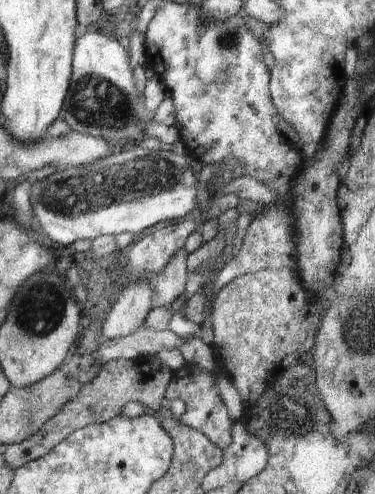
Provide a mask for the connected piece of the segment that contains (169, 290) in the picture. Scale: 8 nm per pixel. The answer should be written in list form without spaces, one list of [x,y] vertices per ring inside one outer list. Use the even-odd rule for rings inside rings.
[[[184,248],[180,249],[166,266],[151,280],[155,292],[154,305],[166,306],[177,299],[187,285],[190,271],[186,269],[186,258],[188,254]]]

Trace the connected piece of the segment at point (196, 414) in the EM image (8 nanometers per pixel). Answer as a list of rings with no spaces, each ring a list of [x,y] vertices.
[[[184,363],[179,369],[173,371],[169,385],[165,392],[166,400],[182,400],[186,405],[186,411],[179,416],[182,424],[199,430],[206,438],[212,441],[222,452],[231,445],[234,433],[234,422],[226,412],[226,406],[218,394],[218,386],[214,380],[213,371],[202,368],[196,363]]]

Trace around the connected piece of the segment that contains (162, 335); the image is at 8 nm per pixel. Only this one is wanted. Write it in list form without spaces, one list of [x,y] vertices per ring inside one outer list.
[[[142,325],[129,335],[103,340],[96,352],[97,362],[101,367],[110,360],[156,355],[160,350],[178,348],[191,338],[184,337],[180,341],[179,336],[170,329],[156,332]]]

